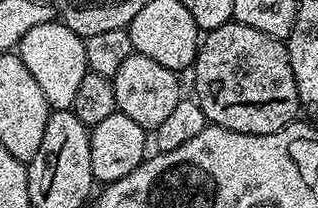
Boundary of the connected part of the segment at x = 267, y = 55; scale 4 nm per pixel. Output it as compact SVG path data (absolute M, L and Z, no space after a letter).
M231 21L220 25L214 31L205 32L198 56L194 58L192 74L195 91L193 94L207 120L215 127L232 129L236 133L263 135L276 133L281 127L286 127L299 118L296 77L292 73L292 61L286 44L276 37L268 37L268 33L260 33L260 29L252 29L243 23Z

